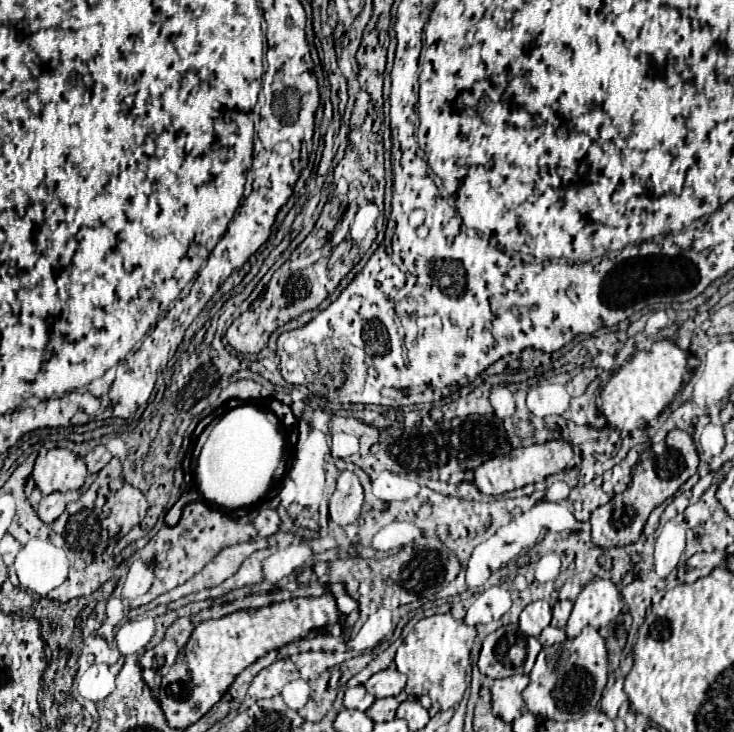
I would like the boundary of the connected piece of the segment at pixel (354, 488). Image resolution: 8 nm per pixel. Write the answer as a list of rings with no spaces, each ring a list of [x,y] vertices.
[[[342,471],[336,489],[330,497],[330,519],[338,525],[354,523],[360,517],[364,503],[364,491],[354,471]]]

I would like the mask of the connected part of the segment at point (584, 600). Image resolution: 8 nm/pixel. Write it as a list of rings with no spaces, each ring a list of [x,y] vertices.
[[[598,579],[588,583],[574,601],[572,615],[566,625],[568,637],[578,637],[586,625],[600,629],[618,617],[624,601],[618,587],[610,579]]]

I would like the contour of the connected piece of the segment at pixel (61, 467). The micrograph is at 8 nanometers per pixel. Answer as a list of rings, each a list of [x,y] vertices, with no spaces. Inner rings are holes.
[[[60,447],[42,451],[36,457],[36,465],[32,471],[36,487],[44,495],[50,495],[54,491],[66,493],[70,489],[80,489],[86,475],[88,471],[82,457]]]

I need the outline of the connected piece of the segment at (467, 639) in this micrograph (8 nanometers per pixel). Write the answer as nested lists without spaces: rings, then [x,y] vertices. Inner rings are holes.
[[[434,615],[434,617],[428,617],[428,619],[420,619],[414,625],[414,629],[408,633],[404,643],[398,647],[396,659],[394,659],[396,665],[398,665],[398,671],[408,677],[406,693],[418,695],[418,697],[428,695],[432,699],[432,707],[436,711],[454,709],[462,701],[462,695],[467,689],[466,671],[471,669],[470,649],[472,649],[474,639],[476,639],[476,629],[466,625],[464,621],[456,621],[452,615]]]

